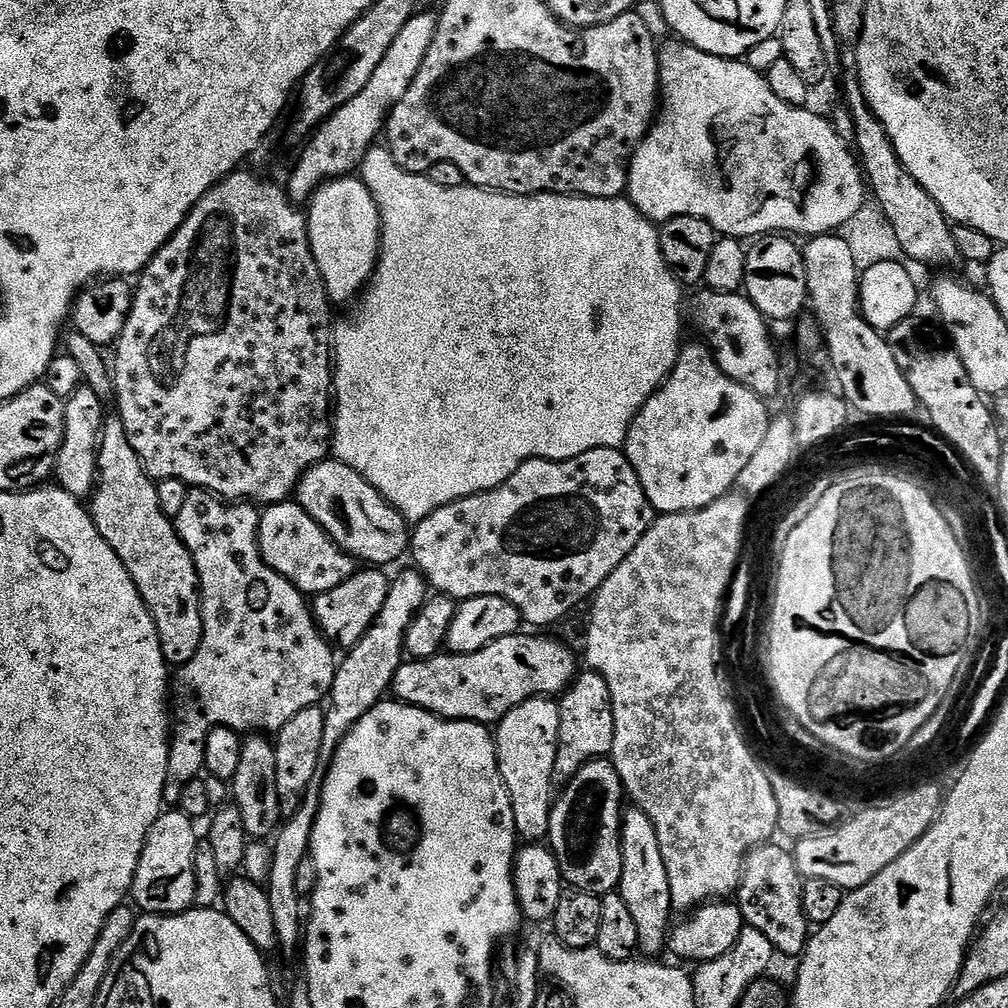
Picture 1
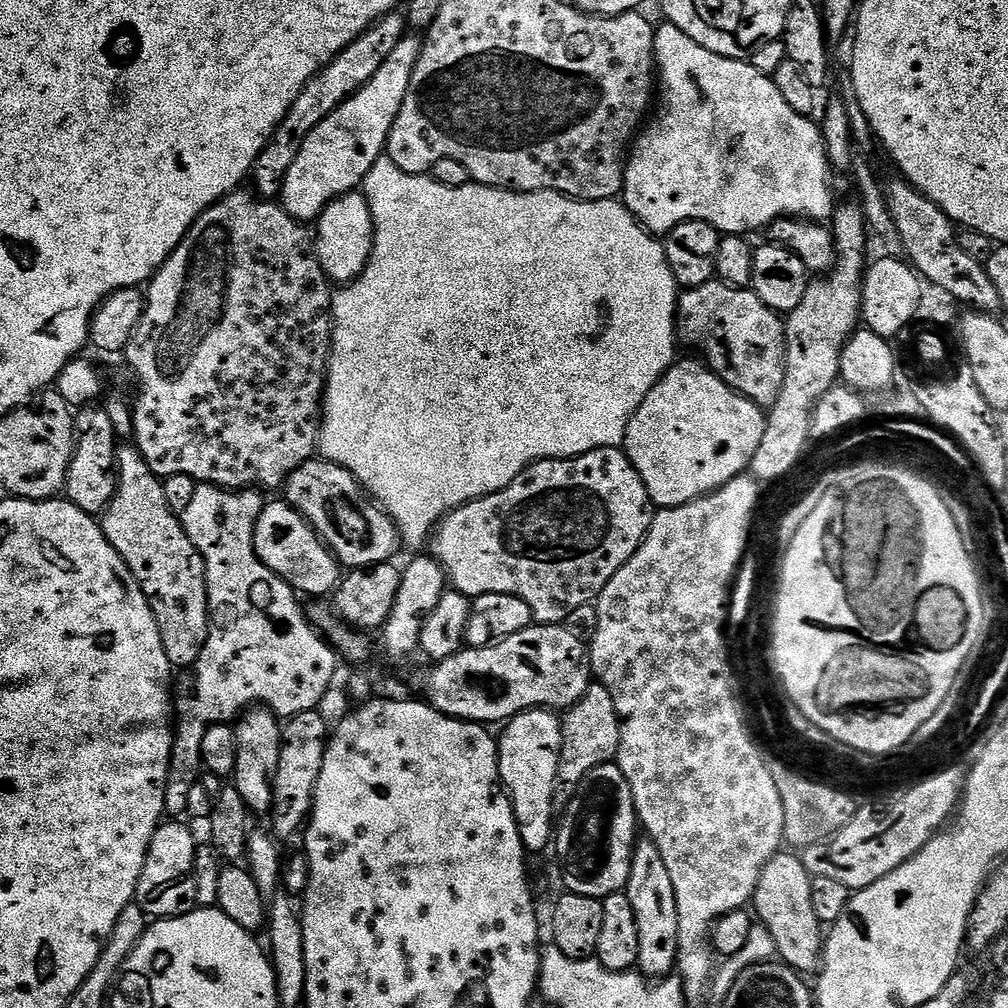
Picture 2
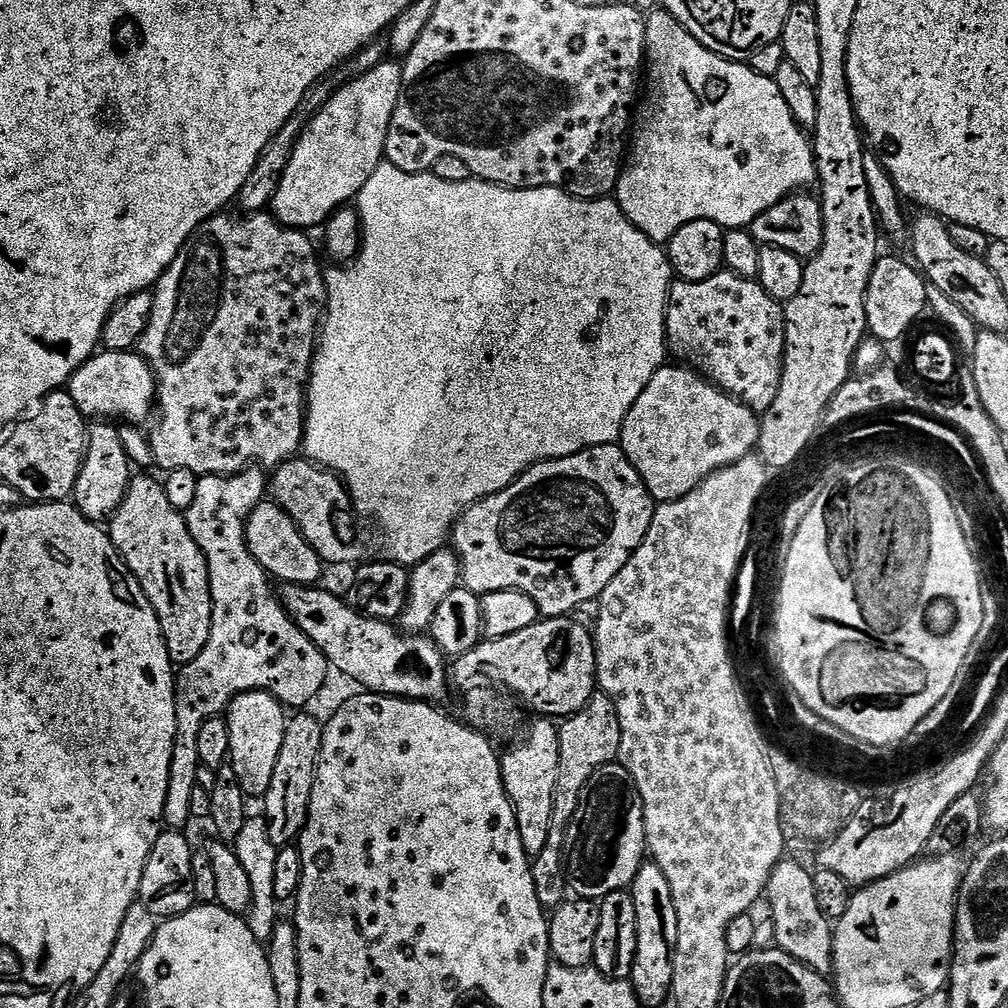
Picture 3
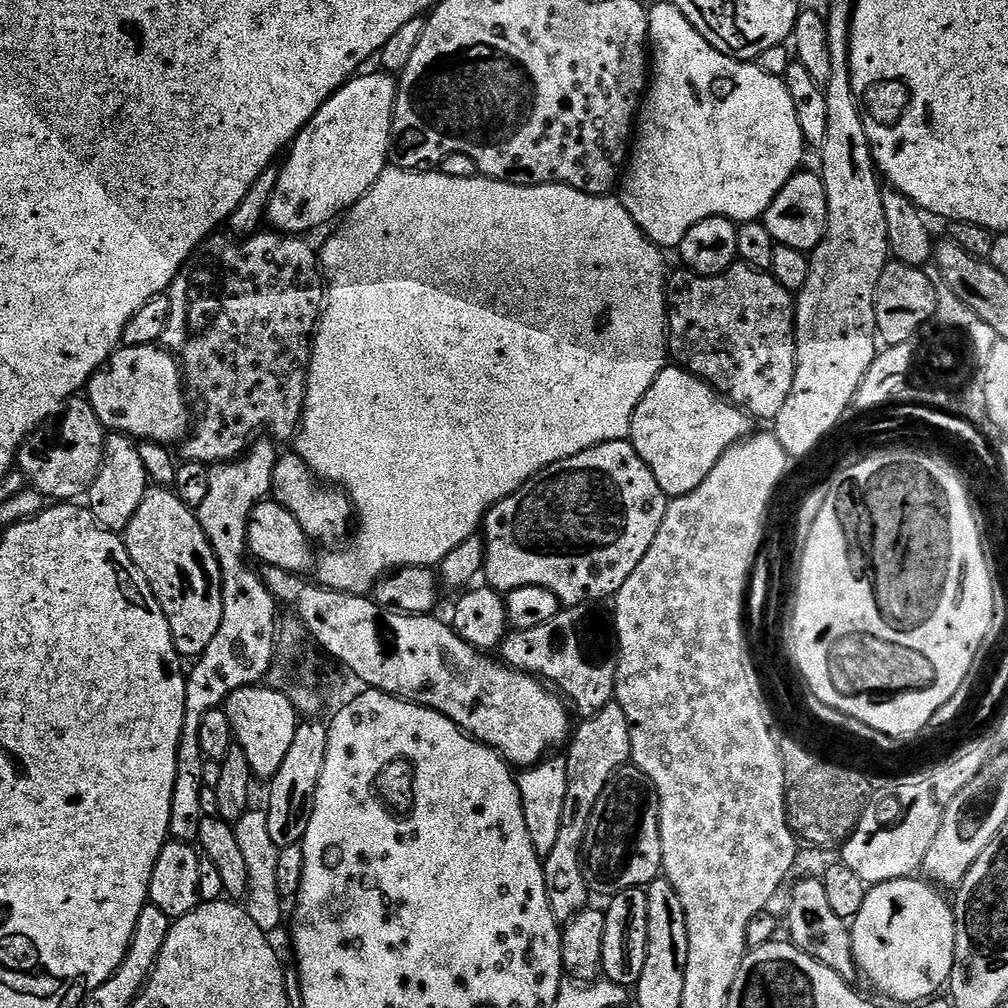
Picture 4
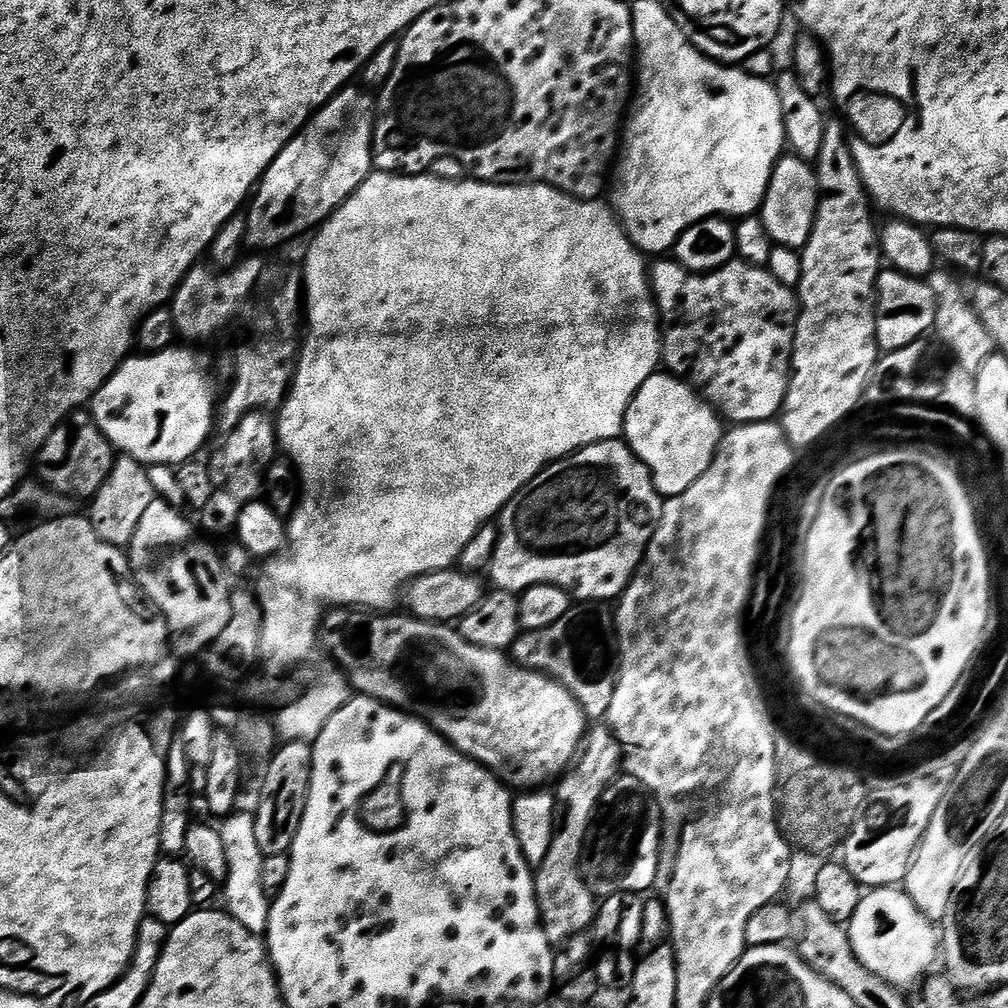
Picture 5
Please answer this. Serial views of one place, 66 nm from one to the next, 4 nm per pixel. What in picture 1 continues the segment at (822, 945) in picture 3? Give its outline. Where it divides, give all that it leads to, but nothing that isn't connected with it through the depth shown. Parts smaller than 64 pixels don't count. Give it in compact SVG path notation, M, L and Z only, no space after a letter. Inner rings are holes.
M761 846L749 855L746 861L746 875L738 889L738 900L744 910L745 921L758 928L779 955L803 955L810 939L810 925L802 906L803 877L797 870L795 855L788 849ZM740 896L740 897L739 897ZM784 896L784 898L764 898ZM784 900L784 914L774 912L774 904Z

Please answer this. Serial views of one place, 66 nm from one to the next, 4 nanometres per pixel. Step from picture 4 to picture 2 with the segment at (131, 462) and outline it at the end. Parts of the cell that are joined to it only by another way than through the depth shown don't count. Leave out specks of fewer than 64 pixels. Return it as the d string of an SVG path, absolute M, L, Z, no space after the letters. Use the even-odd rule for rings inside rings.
M102 406L81 407L75 413L75 417L76 453L72 455L64 492L66 499L74 506L78 506L78 510L99 517L108 509L108 503L116 493L118 439L114 422L110 422L110 417Z

